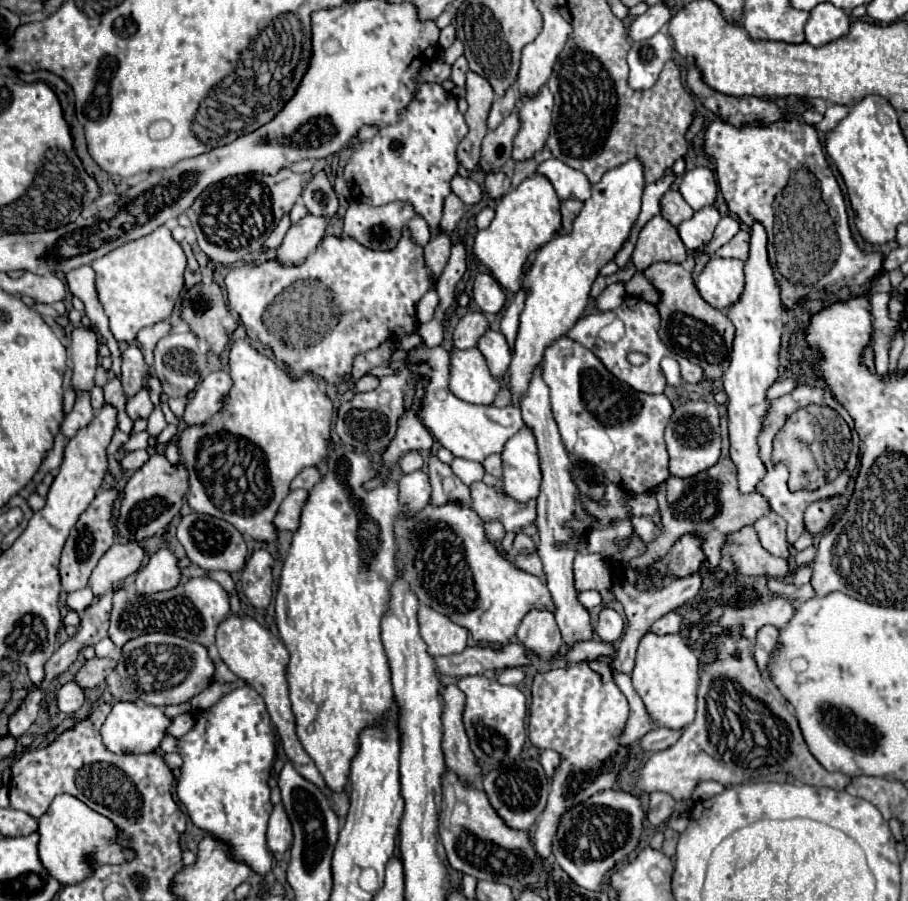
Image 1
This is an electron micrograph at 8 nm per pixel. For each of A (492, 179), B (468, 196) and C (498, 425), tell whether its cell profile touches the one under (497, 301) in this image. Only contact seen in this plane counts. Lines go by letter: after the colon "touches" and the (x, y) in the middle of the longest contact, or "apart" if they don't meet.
A: apart
B: apart
C: apart

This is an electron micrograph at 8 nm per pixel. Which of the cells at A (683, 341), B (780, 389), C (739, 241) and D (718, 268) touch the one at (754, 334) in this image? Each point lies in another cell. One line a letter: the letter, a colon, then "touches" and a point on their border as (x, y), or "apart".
A: touches (732, 341)
B: touches (767, 389)
C: touches (748, 246)
D: touches (742, 288)

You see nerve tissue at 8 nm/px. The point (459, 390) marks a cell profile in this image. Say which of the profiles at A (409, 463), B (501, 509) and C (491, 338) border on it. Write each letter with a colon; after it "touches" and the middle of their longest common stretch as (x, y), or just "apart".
A: apart
B: apart
C: touches (487, 365)

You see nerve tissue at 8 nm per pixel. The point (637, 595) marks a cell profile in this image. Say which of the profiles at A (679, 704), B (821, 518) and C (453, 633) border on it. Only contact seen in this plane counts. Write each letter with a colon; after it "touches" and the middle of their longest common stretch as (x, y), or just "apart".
A: touches (636, 651)
B: apart
C: apart

